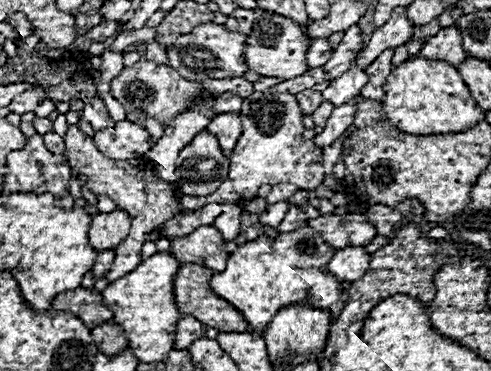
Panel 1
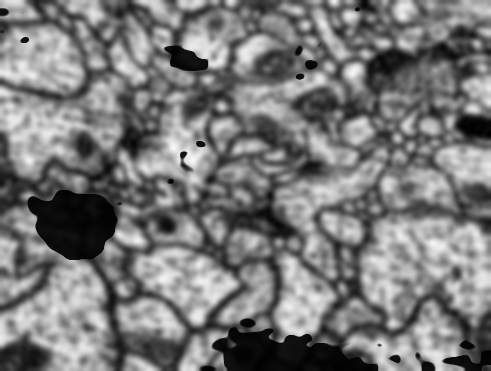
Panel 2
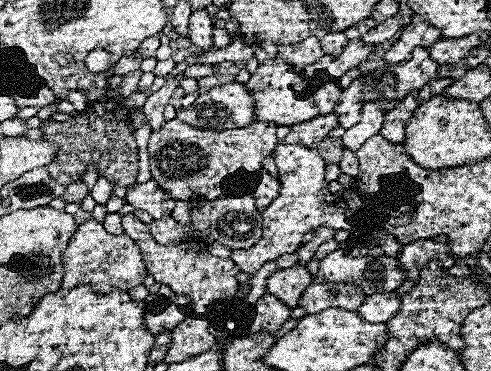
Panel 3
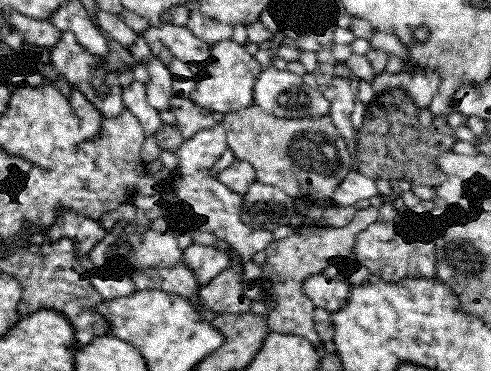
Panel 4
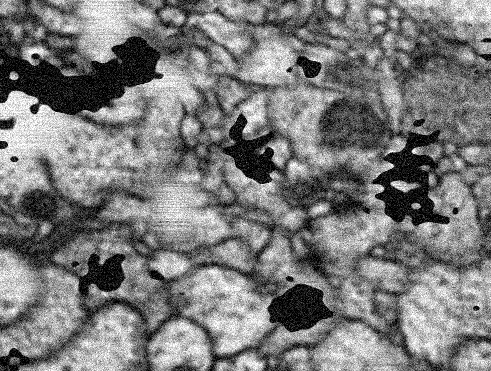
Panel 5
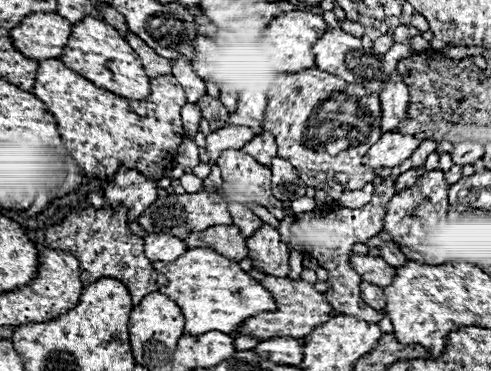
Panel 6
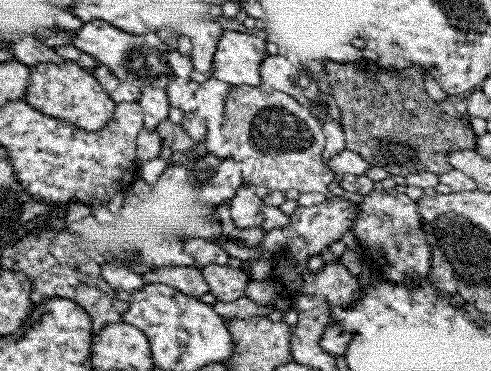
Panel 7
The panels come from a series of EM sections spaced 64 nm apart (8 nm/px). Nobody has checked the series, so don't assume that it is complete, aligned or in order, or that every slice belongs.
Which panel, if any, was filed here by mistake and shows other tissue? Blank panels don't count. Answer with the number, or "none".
none

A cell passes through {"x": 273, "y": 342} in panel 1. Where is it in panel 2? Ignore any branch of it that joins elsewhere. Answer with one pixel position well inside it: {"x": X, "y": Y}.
{"x": 152, "y": 327}

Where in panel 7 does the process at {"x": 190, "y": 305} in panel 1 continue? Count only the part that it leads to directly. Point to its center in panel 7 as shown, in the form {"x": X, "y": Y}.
{"x": 260, "y": 346}

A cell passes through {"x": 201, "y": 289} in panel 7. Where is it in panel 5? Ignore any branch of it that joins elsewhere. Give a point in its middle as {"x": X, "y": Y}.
{"x": 234, "y": 254}

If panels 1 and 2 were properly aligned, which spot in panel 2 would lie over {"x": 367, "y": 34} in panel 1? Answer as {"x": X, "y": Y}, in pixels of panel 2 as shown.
{"x": 102, "y": 4}

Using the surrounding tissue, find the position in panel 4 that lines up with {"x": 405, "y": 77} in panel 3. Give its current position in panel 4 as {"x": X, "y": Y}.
{"x": 81, "y": 67}

